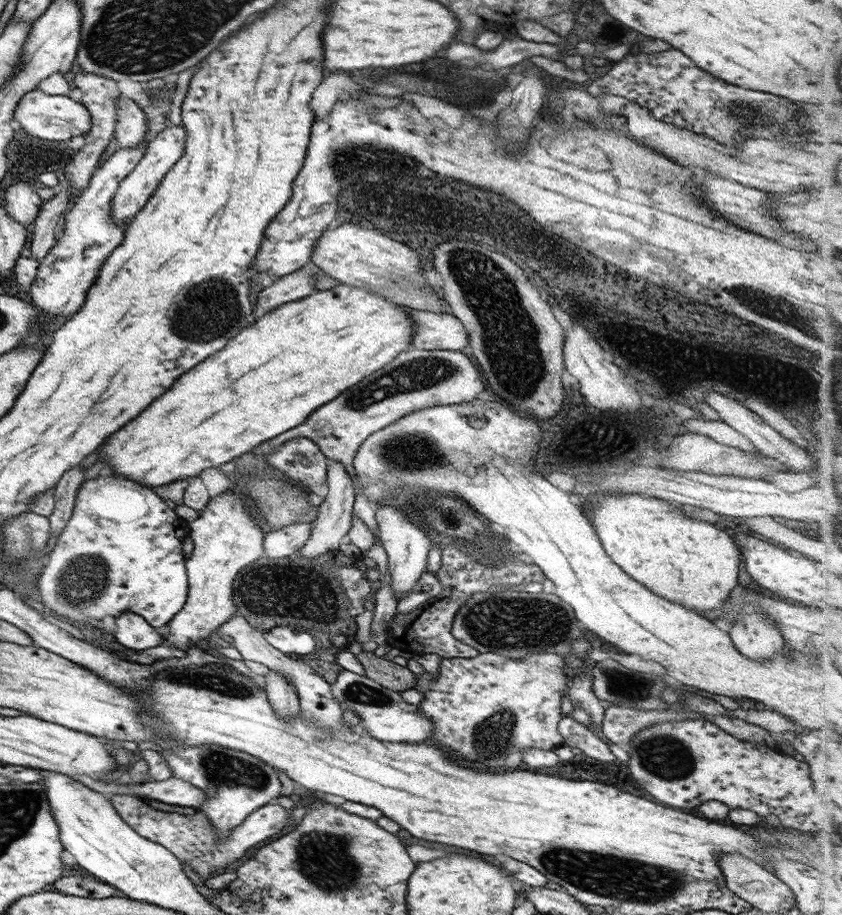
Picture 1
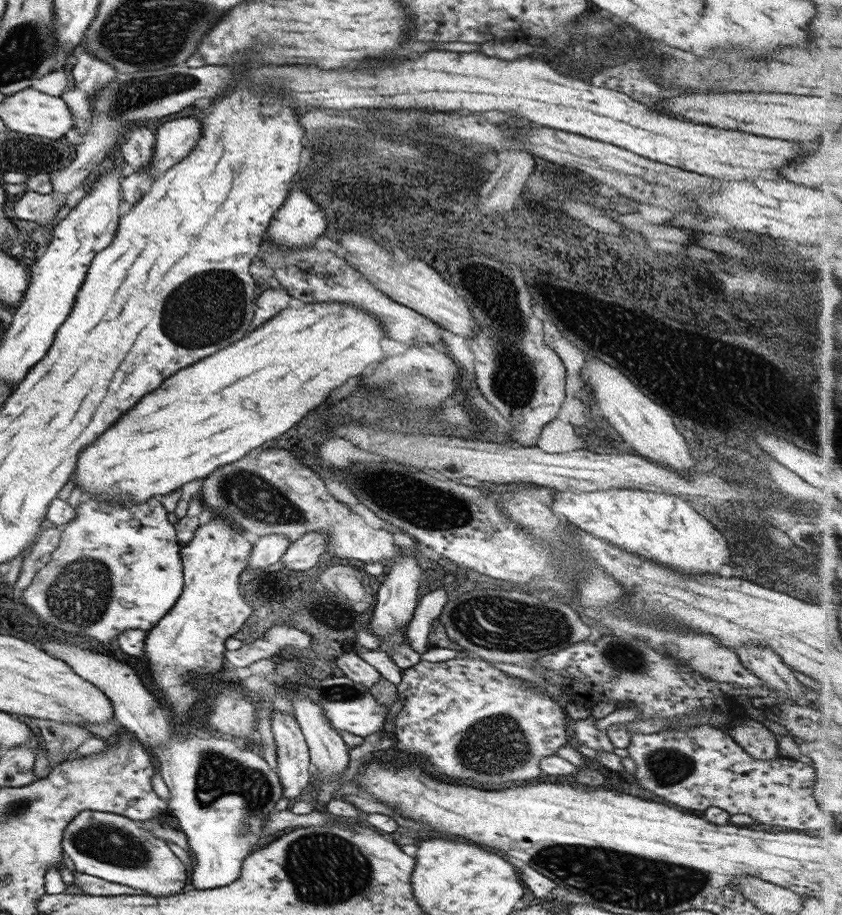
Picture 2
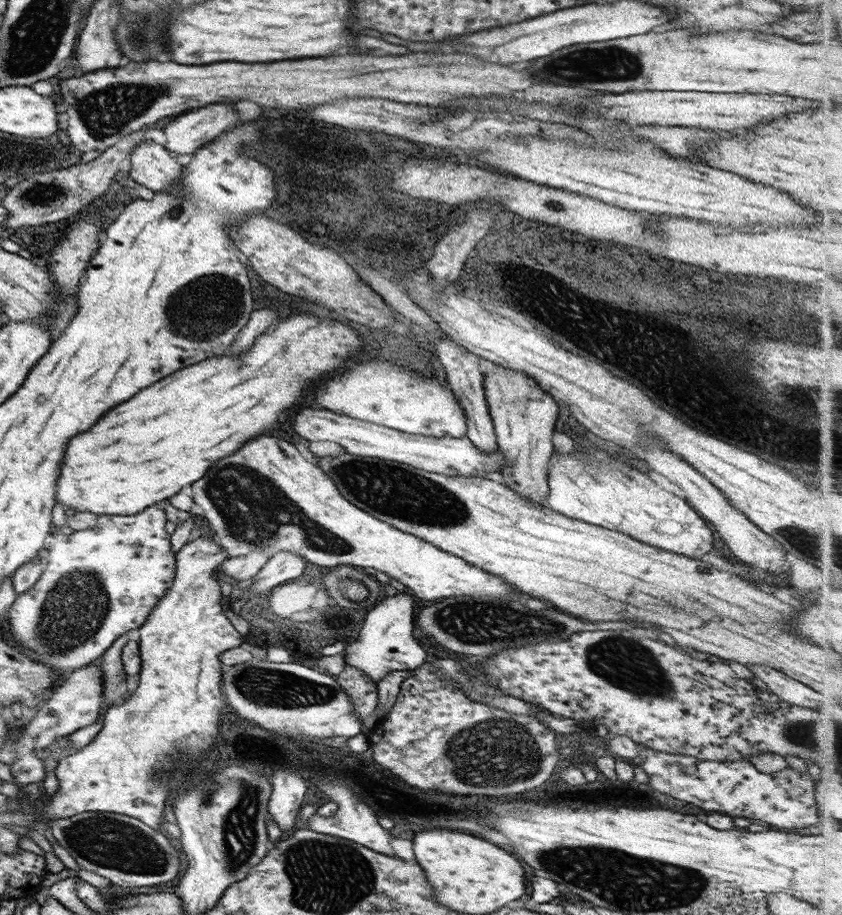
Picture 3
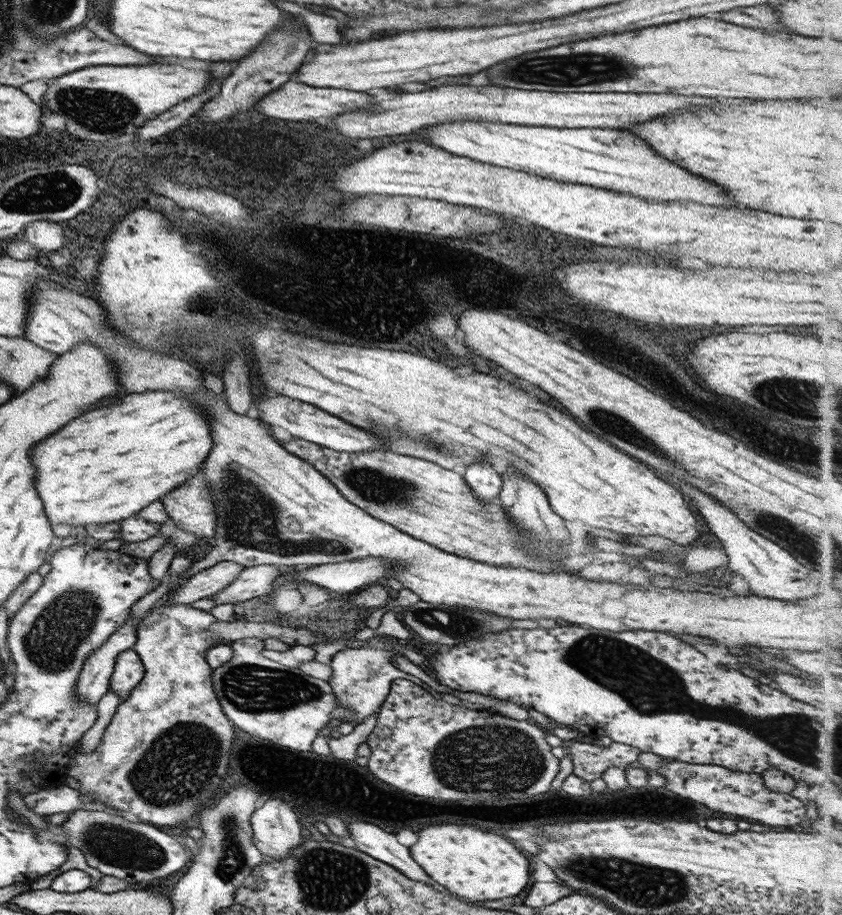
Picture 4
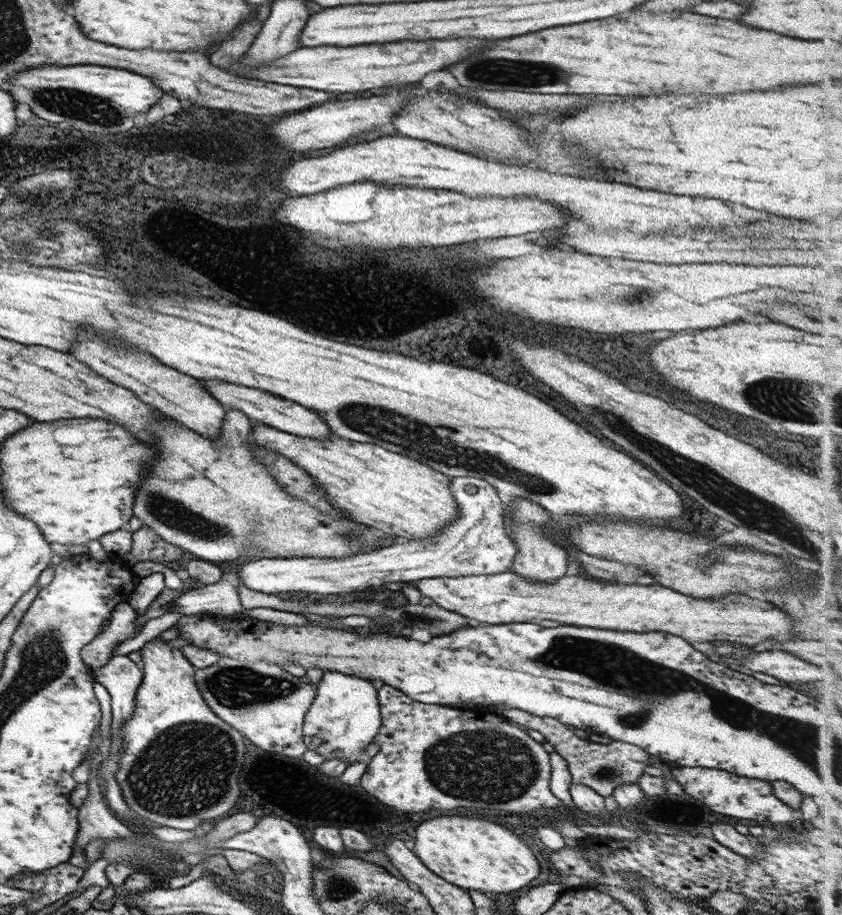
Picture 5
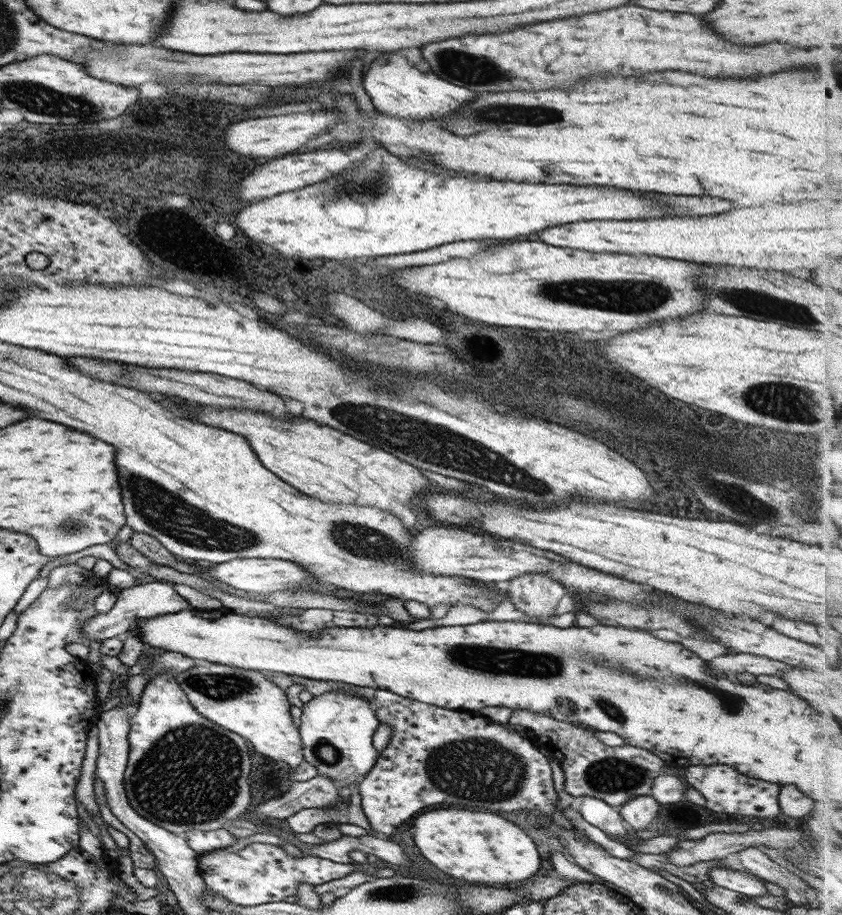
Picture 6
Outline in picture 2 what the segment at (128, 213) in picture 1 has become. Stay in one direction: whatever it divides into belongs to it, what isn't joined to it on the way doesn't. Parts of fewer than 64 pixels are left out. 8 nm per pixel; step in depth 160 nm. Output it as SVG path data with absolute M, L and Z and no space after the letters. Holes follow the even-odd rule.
M191 116L161 123L154 134L155 146L150 164L140 171L123 177L121 180L120 188L121 194L123 194L121 202L130 207L134 205L140 199L140 193L136 191L137 188L139 188L139 184L145 180L154 181L156 177L162 175L168 168L171 168L174 164L183 160L183 158L191 152L191 148L195 146L197 137L200 137L200 124L197 119L193 119Z

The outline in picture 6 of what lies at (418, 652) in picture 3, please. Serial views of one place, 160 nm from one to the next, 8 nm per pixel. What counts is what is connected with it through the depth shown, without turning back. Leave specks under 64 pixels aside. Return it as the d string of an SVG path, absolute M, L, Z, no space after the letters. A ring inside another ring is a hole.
M347 683L337 684L338 689L314 696L301 708L300 726L298 733L302 744L302 758L315 766L317 775L329 777L338 792L346 789L347 784L357 785L362 776L369 772L377 758L378 752L373 748L373 735L380 723L374 714L373 707L367 700L361 700L359 695Z

